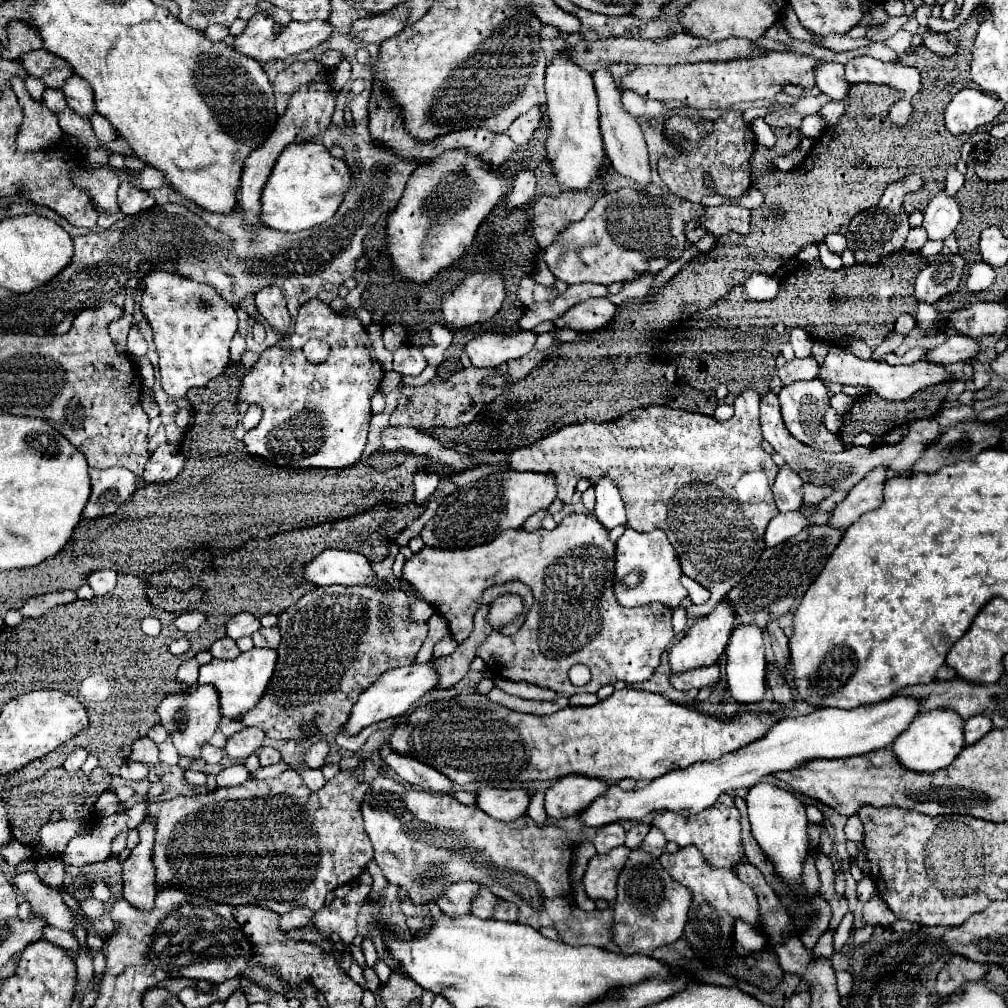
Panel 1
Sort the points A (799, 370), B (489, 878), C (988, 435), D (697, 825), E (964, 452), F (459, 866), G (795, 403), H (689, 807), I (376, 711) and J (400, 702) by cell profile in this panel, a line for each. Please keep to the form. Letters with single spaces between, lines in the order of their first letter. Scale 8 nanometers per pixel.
A
B F
C E
D
G
H
I J

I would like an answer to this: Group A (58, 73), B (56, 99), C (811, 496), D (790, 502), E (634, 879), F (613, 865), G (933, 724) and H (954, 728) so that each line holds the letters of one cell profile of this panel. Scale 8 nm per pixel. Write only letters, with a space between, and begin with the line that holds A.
A
B
C
D
E
F
G H

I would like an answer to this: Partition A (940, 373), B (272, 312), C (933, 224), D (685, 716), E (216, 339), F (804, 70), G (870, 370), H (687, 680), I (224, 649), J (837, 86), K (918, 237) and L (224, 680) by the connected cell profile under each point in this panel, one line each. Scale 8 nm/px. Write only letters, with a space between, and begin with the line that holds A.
A G
B
C
D
E
F
H
I
J
K
L

